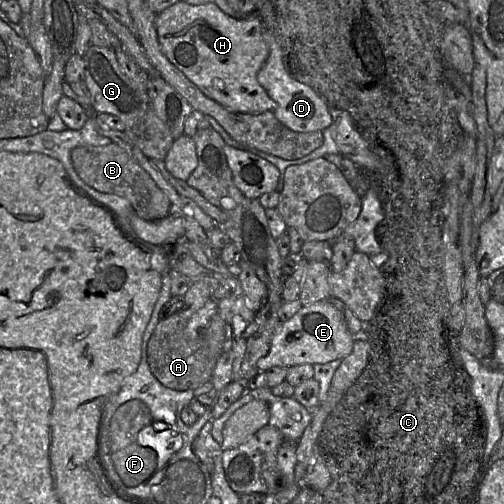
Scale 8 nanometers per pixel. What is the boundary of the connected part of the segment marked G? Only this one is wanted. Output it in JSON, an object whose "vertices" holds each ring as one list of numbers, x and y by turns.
{"vertices":[[92,45,83,60,84,82,90,92,94,110,118,117,124,124,124,132,147,158,164,160,175,139,157,116,148,90,139,88,122,71,115,49]]}

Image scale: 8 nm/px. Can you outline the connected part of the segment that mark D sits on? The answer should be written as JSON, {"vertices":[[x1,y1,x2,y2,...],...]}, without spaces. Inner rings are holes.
{"vertices":[[266,29,262,35,269,46,269,57,258,72,257,80,277,103,276,109,273,111,277,119,296,132,323,131,328,128,332,124,329,105,310,86,301,83,288,72,282,49,274,36]]}

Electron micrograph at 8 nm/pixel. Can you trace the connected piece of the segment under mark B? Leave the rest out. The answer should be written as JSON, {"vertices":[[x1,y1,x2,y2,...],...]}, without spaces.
{"vertices":[[114,142,106,146,80,146,71,151,73,167,91,188,114,194,128,200,134,213,145,221,158,221,171,213,167,195,156,185,150,175,119,145]]}

